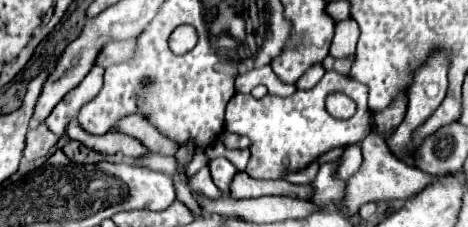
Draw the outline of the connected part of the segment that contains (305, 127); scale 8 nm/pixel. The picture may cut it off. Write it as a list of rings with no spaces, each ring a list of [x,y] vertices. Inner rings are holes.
[[[326,72],[312,90],[298,90],[286,98],[266,94],[264,98],[256,100],[250,94],[234,94],[226,108],[226,130],[232,134],[248,136],[252,140],[252,156],[246,168],[252,178],[282,178],[286,170],[304,168],[332,148],[344,148],[362,142],[370,134],[370,110],[366,100],[368,88],[364,84],[354,82],[350,76],[340,72]],[[330,92],[346,92],[346,96],[358,104],[356,114],[348,120],[326,116],[324,100]]]

